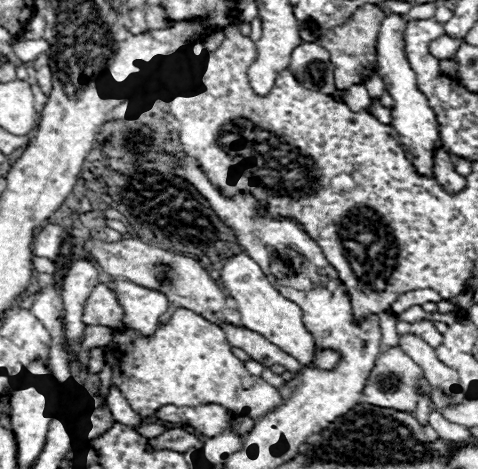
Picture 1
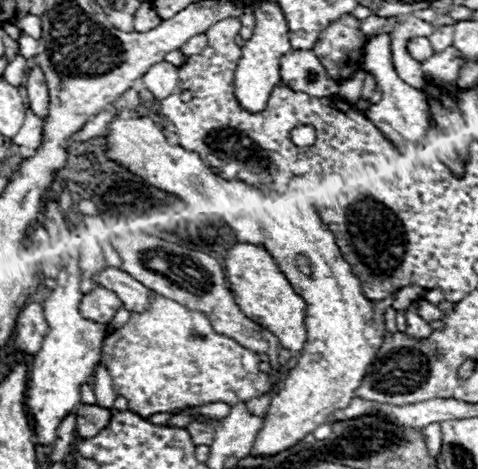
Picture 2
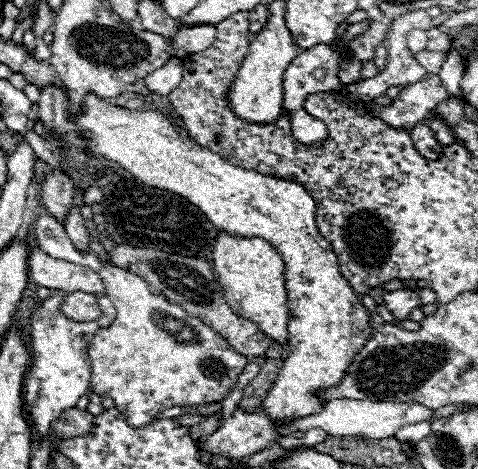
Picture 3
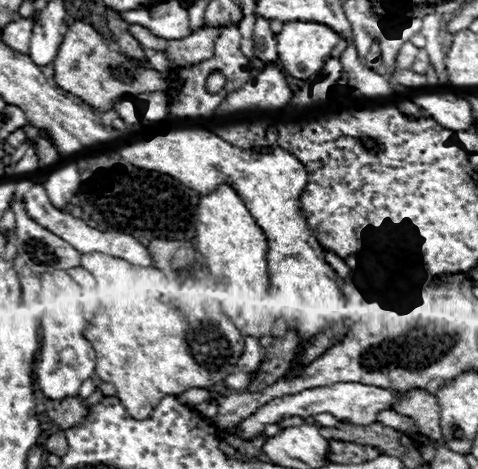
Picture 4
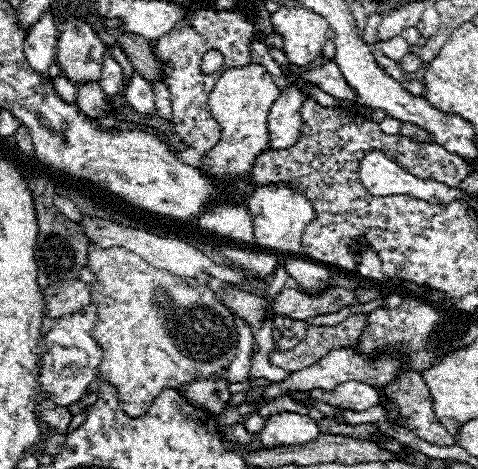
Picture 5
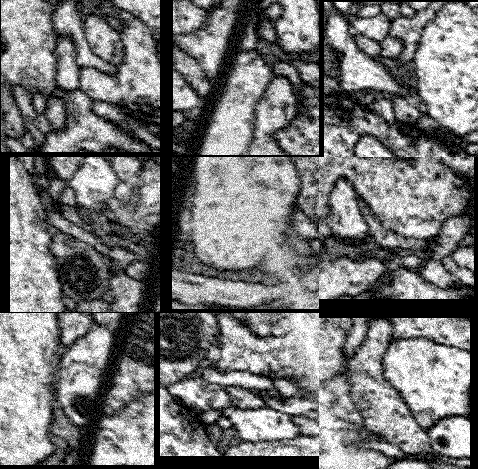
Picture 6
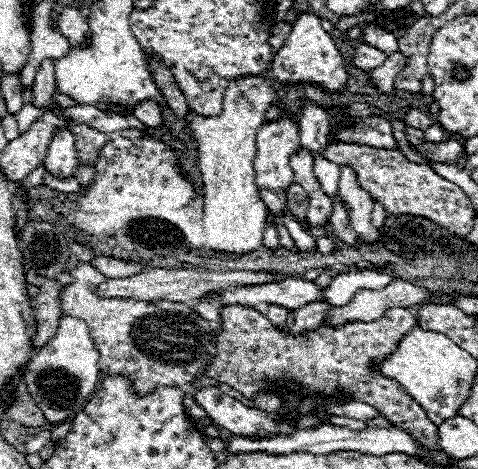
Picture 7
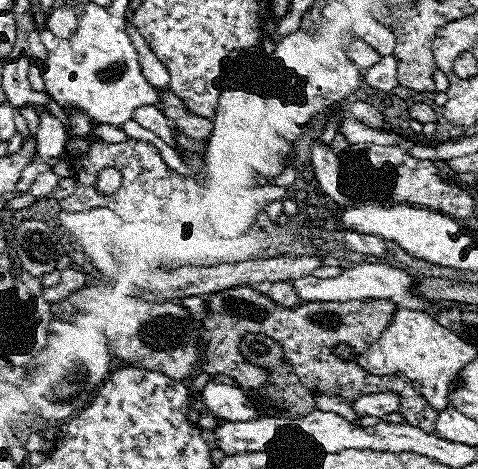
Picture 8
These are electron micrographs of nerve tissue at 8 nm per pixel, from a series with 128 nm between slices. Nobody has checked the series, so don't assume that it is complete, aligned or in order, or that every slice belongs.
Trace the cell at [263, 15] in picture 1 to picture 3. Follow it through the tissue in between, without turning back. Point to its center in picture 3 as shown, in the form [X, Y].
[257, 95]

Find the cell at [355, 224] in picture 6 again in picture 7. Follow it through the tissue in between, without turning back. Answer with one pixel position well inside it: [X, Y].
[359, 204]

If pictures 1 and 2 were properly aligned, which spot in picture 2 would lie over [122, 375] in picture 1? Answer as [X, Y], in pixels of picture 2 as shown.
[131, 372]

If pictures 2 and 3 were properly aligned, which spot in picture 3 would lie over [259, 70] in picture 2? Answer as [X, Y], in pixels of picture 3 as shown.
[268, 67]

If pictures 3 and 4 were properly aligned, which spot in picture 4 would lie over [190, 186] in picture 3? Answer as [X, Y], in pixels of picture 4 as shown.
[177, 163]

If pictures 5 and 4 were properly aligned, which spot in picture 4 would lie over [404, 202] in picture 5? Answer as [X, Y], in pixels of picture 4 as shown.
[395, 169]

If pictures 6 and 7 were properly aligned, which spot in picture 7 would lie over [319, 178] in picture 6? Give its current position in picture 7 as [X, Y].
[340, 203]

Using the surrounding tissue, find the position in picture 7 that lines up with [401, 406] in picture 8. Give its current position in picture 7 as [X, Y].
[397, 411]

